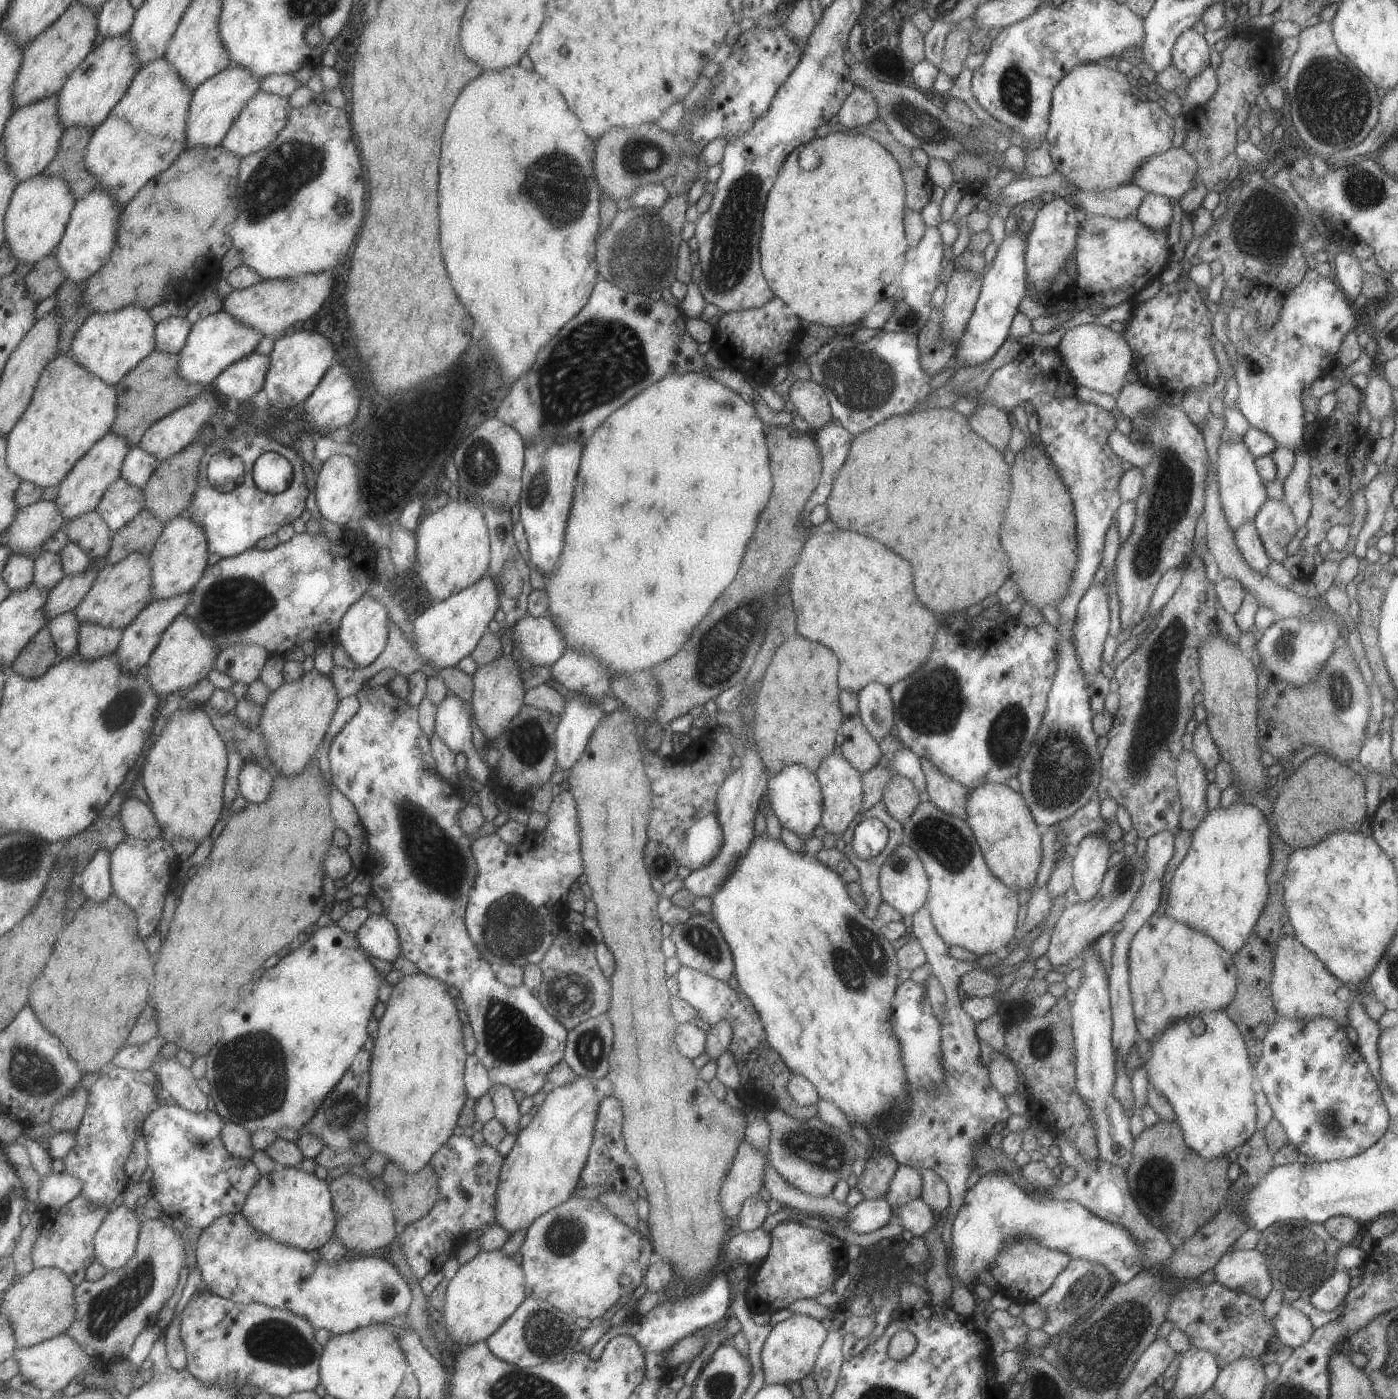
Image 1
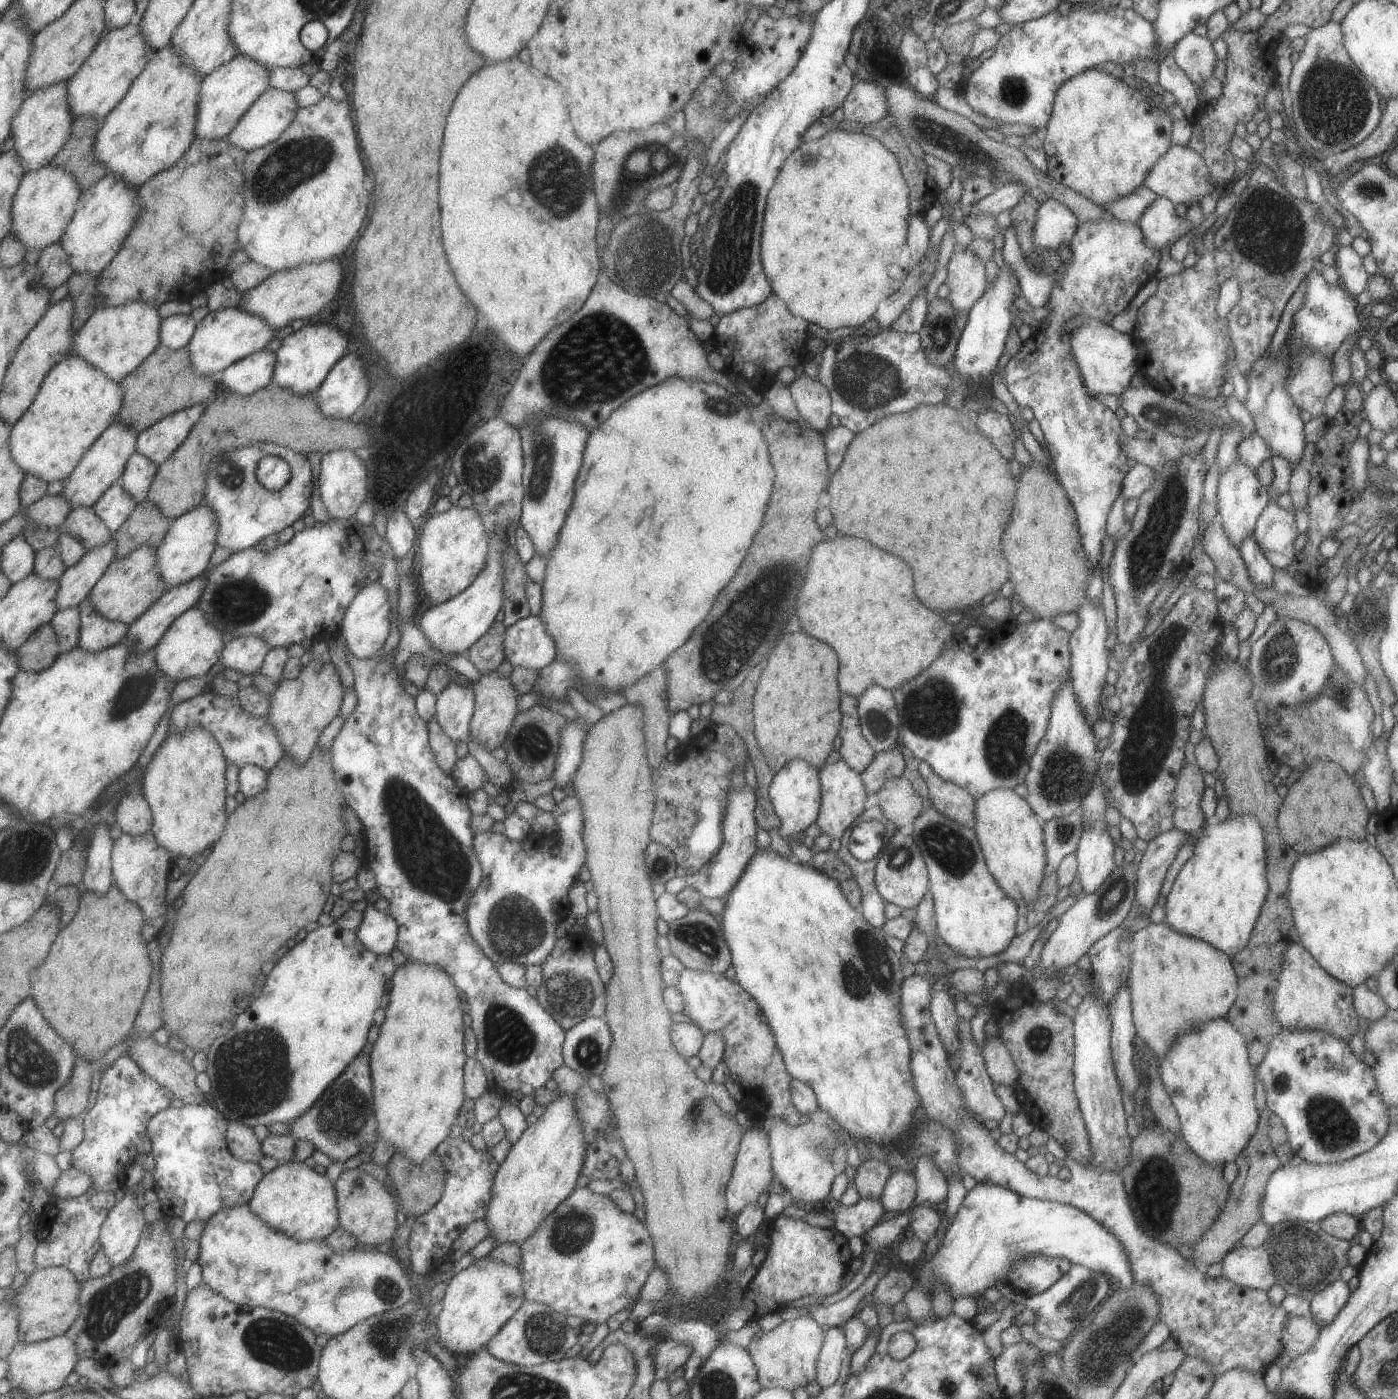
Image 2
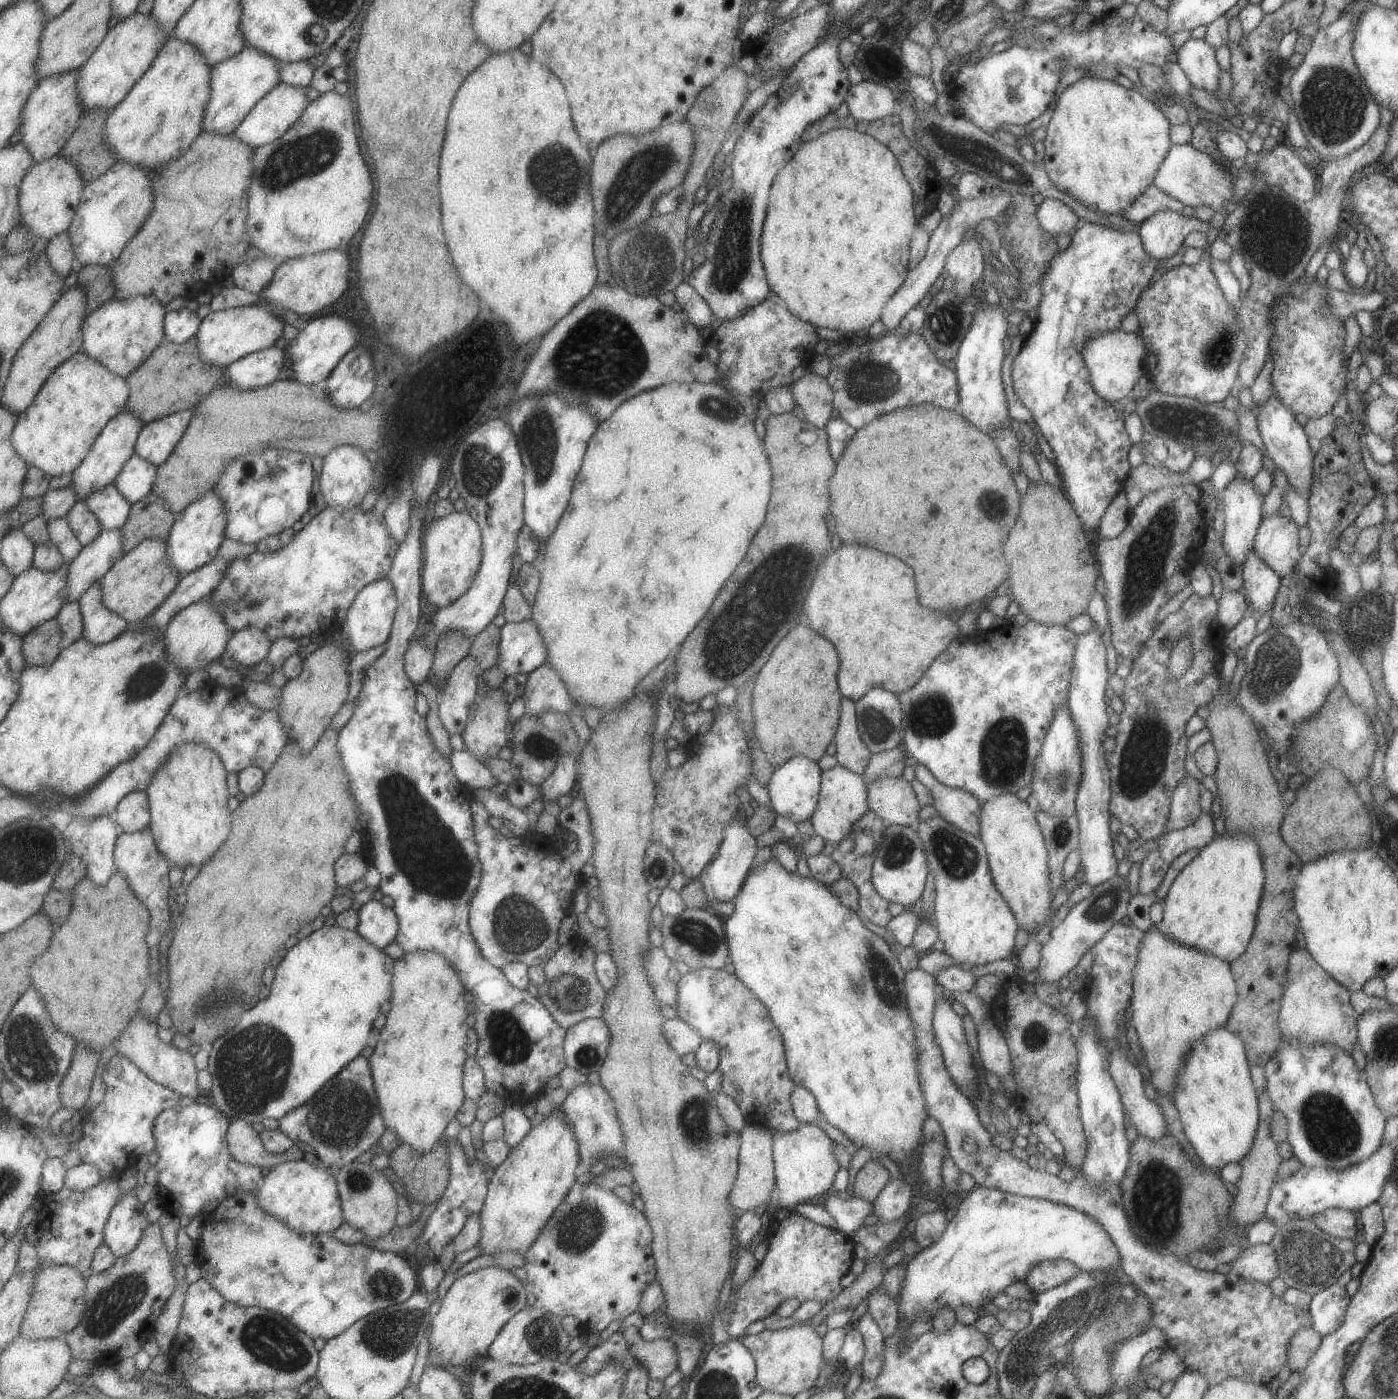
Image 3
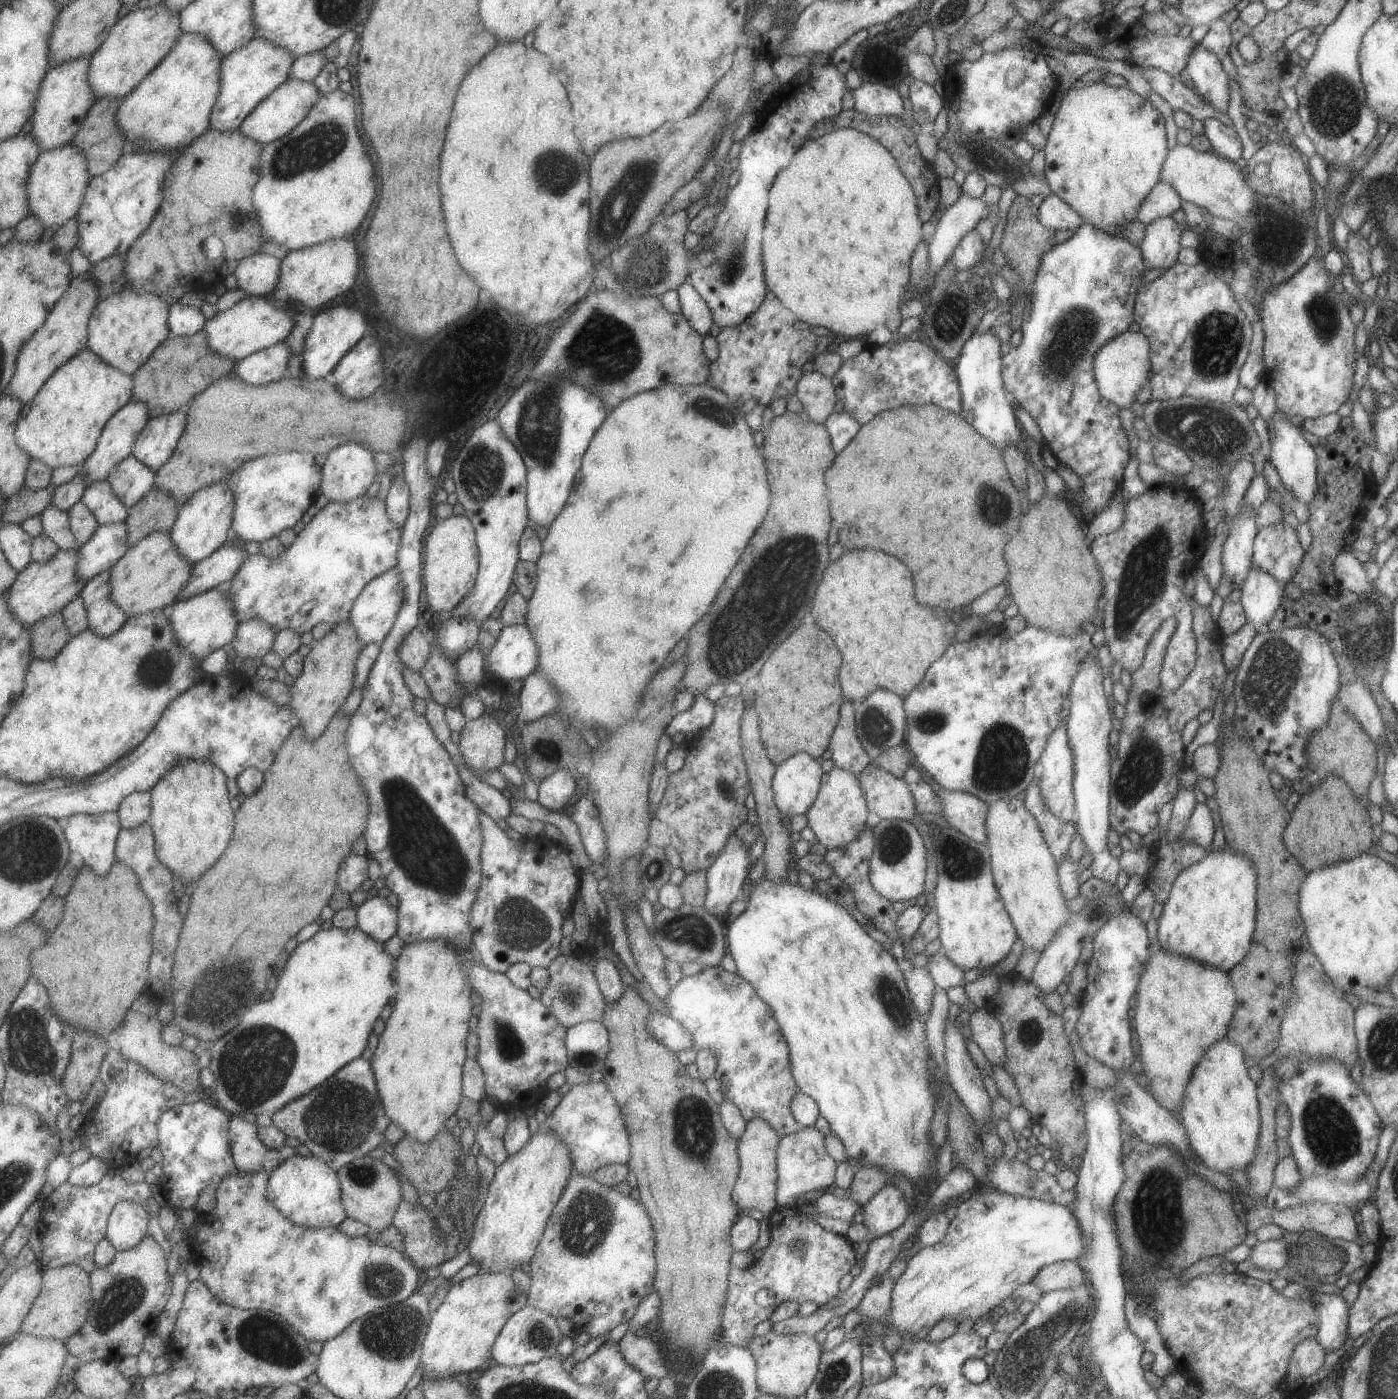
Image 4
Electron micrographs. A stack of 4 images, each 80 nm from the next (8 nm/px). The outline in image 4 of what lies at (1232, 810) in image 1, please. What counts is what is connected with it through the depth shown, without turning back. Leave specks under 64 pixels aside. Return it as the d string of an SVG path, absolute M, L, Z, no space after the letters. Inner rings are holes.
M1229 849L1207 850L1207 854L1195 864L1182 870L1173 881L1167 900L1162 904L1162 913L1157 919L1156 945L1174 955L1190 961L1229 972L1249 950L1254 933L1256 915L1255 871L1248 859Z

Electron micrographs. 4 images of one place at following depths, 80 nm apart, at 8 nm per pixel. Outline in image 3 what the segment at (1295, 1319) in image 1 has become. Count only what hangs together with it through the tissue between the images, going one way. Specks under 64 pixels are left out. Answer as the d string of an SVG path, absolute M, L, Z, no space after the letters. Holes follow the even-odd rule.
M1299 1329L1286 1346L1286 1366L1290 1372L1301 1371L1313 1356L1320 1343L1320 1336L1312 1329Z

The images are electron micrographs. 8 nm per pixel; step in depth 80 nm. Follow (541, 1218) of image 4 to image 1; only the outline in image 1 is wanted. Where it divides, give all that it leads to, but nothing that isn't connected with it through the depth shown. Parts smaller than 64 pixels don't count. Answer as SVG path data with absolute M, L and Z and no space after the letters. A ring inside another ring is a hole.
M575 1076L573 1082L567 1082L565 1086L555 1086L545 1096L531 1122L516 1134L515 1144L504 1158L498 1174L497 1188L494 1192L494 1222L491 1226L500 1226L508 1235L517 1230L525 1230L537 1216L566 1202L572 1196L587 1161L589 1148L593 1144L593 1130L601 1099L593 1083L583 1076Z

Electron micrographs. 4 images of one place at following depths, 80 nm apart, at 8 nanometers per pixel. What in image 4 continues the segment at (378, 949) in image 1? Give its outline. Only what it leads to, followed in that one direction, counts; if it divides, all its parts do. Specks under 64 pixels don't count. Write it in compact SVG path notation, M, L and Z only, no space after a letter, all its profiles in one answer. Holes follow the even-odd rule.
M377 894L356 909L356 927L380 943L396 933L396 920L396 908Z

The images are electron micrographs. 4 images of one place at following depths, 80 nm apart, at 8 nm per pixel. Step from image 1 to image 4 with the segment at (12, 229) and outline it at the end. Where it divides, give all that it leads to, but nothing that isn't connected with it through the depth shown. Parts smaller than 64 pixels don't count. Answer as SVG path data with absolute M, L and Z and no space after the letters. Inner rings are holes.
M73 142L41 153L28 182L32 214L38 216L46 227L60 228L62 224L78 216L92 177L86 152Z

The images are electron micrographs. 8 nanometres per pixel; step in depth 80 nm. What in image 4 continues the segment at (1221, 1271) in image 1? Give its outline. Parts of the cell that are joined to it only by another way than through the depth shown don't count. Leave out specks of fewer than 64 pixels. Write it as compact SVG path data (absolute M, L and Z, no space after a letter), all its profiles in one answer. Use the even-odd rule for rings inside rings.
M1271 1239L1257 1242L1251 1248L1249 1260L1265 1272L1281 1273L1288 1268L1288 1244L1283 1239Z

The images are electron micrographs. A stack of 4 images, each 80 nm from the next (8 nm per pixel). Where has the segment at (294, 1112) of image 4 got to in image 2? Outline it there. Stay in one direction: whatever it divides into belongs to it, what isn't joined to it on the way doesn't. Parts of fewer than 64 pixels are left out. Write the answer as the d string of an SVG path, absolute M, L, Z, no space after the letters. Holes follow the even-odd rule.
M357 1054L310 1108L289 1123L289 1136L294 1141L309 1142L315 1150L342 1163L361 1152L364 1146L373 1146L378 1136L369 1068L369 1057Z

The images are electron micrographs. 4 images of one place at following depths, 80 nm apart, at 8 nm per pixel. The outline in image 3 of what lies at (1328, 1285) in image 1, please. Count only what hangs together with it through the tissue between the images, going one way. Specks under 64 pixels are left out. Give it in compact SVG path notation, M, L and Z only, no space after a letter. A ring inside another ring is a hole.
M1337 1283L1312 1295L1308 1313L1312 1318L1312 1329L1320 1336L1333 1332L1344 1319L1349 1297L1344 1287Z

